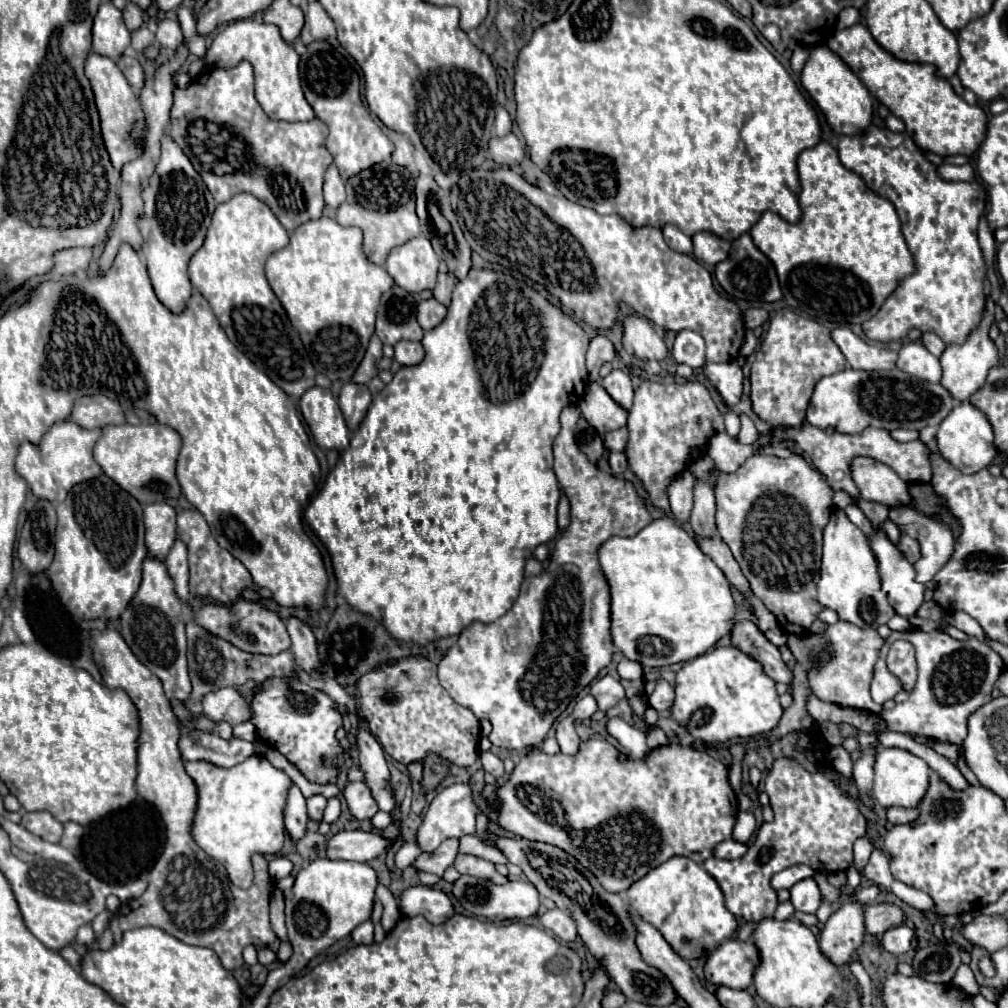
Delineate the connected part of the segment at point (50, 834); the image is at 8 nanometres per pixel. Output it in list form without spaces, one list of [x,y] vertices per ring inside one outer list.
[[[27,812],[23,814],[21,824],[35,836],[47,842],[59,842],[63,834],[63,824],[57,822],[49,812]]]

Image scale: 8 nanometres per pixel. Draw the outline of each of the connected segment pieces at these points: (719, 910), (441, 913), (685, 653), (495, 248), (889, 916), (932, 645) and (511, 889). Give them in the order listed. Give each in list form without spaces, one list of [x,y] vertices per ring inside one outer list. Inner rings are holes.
[[[673,856],[671,860],[667,860],[667,864],[661,864],[659,868],[653,868],[651,872],[647,872],[643,880],[637,880],[635,884],[631,884],[625,896],[629,906],[645,922],[653,924],[665,936],[671,936],[671,938],[677,936],[677,938],[689,940],[685,944],[673,946],[673,950],[685,960],[701,958],[713,952],[737,928],[735,916],[723,906],[723,892],[717,886],[717,882],[705,872],[703,866],[683,856]]]
[[[413,886],[401,894],[401,912],[405,916],[423,914],[431,924],[445,924],[453,914],[453,902],[443,890],[431,886]]]
[[[671,518],[653,520],[631,538],[613,536],[599,548],[599,566],[611,590],[611,638],[625,658],[659,668],[705,654],[733,626],[735,602],[721,568],[699,548],[695,538]]]
[[[475,168],[463,174],[453,190],[451,202],[457,222],[465,232],[465,240],[483,260],[517,270],[523,276],[531,278],[533,282],[547,286],[545,290],[553,298],[557,298],[559,306],[567,314],[571,314],[577,320],[583,320],[591,328],[611,330],[617,324],[619,306],[621,302],[625,302],[635,312],[641,312],[641,316],[645,316],[663,330],[699,332],[707,344],[707,362],[729,362],[737,358],[745,336],[745,324],[739,306],[731,300],[721,298],[715,292],[711,274],[703,266],[699,266],[699,262],[693,256],[673,252],[671,248],[667,252],[667,244],[659,228],[651,226],[631,228],[617,214],[601,216],[595,210],[569,202],[563,196],[551,196],[541,188],[529,184],[523,176],[509,168],[497,170]]]
[[[869,904],[863,908],[865,910],[865,932],[871,936],[879,936],[891,926],[901,926],[905,914],[897,906],[889,904]]]
[[[914,628],[906,632],[893,632],[887,638],[879,660],[885,658],[887,646],[899,638],[913,644],[919,666],[919,678],[911,696],[895,708],[883,710],[881,718],[893,732],[923,734],[927,738],[951,742],[961,748],[967,736],[967,716],[971,716],[971,712],[977,712],[983,704],[987,704],[987,700],[991,700],[991,690],[999,674],[1003,672],[1001,656],[975,638],[959,642],[943,632],[924,632]]]
[[[461,876],[455,884],[453,884],[453,894],[459,900],[459,904],[473,912],[475,916],[485,916],[491,922],[497,920],[515,920],[515,918],[531,918],[537,914],[539,910],[539,892],[531,882],[523,882],[523,880],[515,880],[515,882],[507,882],[503,886],[495,886],[491,882],[479,880],[479,878],[469,878],[469,876]]]

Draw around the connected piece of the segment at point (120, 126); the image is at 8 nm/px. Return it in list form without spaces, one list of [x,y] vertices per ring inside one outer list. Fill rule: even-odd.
[[[91,52],[85,60],[85,76],[89,78],[93,94],[95,94],[95,104],[97,104],[99,116],[101,116],[101,134],[103,134],[105,148],[111,156],[113,166],[117,170],[121,170],[121,166],[125,162],[129,162],[141,154],[139,142],[145,132],[145,124],[143,124],[143,112],[141,112],[139,100],[137,100],[135,92],[131,90],[129,82],[125,80],[123,72],[107,56]]]

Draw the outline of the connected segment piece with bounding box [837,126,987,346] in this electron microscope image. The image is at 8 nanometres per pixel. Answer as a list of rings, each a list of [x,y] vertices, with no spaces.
[[[869,126],[861,136],[841,136],[839,138],[839,160],[841,164],[859,174],[863,182],[879,196],[887,198],[901,220],[905,242],[915,260],[915,272],[907,278],[899,280],[895,292],[887,296],[879,312],[863,322],[863,332],[869,340],[875,342],[891,342],[901,340],[907,336],[911,328],[921,332],[937,334],[947,346],[963,344],[967,336],[979,326],[985,308],[985,292],[983,292],[983,278],[985,278],[985,262],[977,242],[977,224],[987,208],[987,192],[981,182],[949,182],[937,174],[937,166],[925,158],[925,154],[915,146],[909,134],[891,132],[889,128]]]

